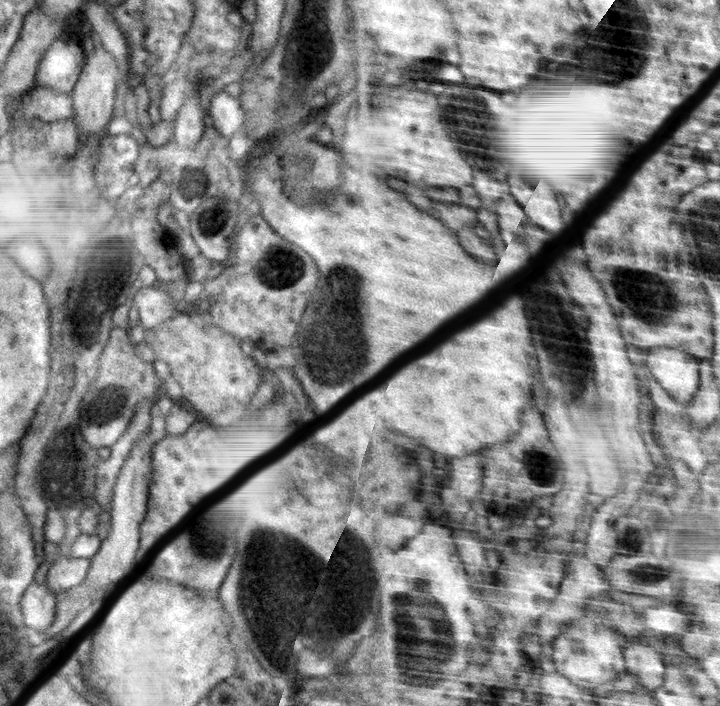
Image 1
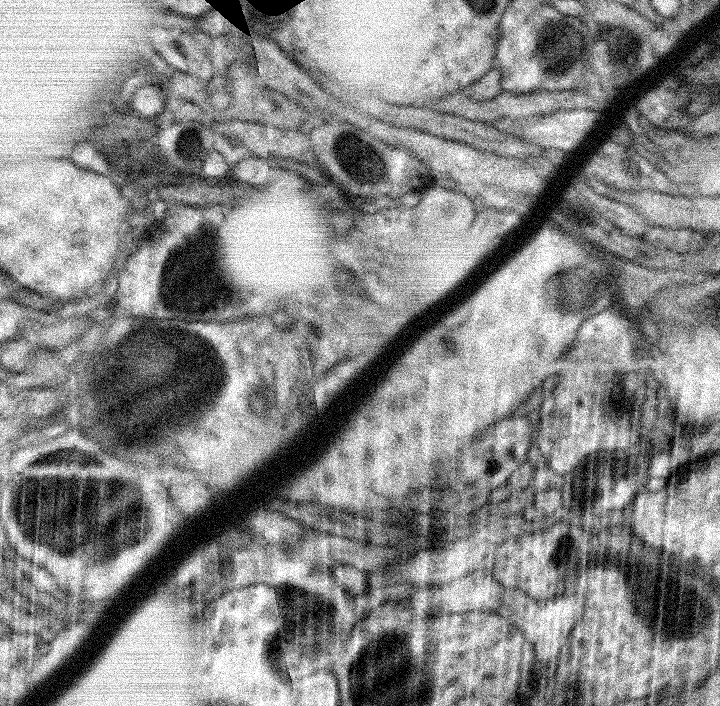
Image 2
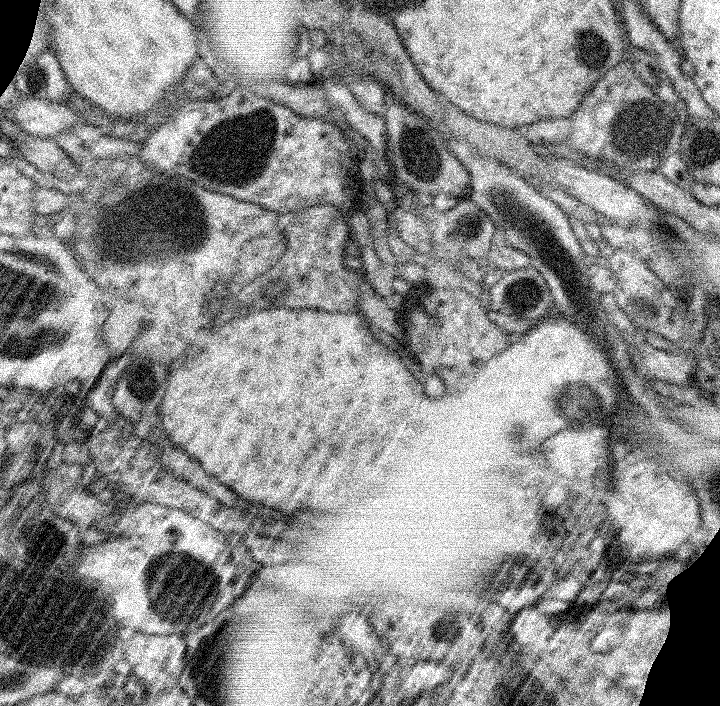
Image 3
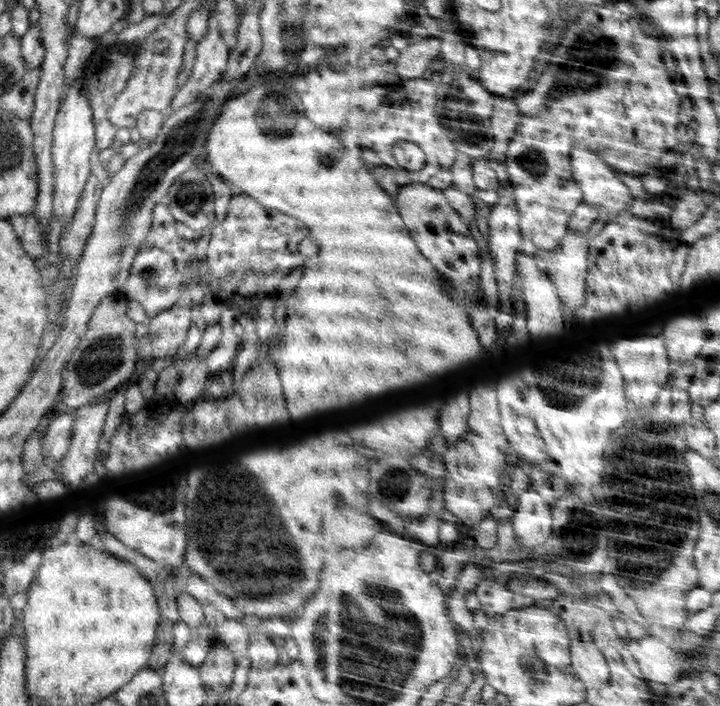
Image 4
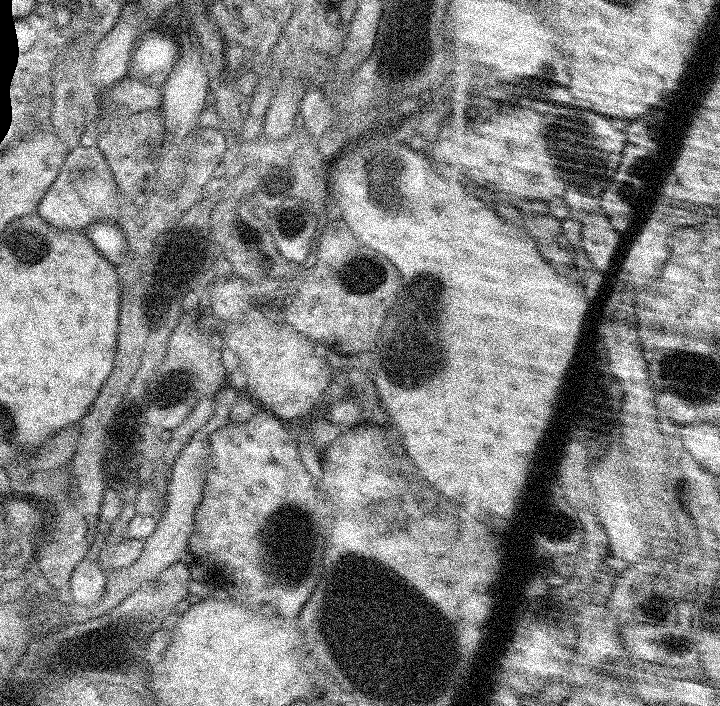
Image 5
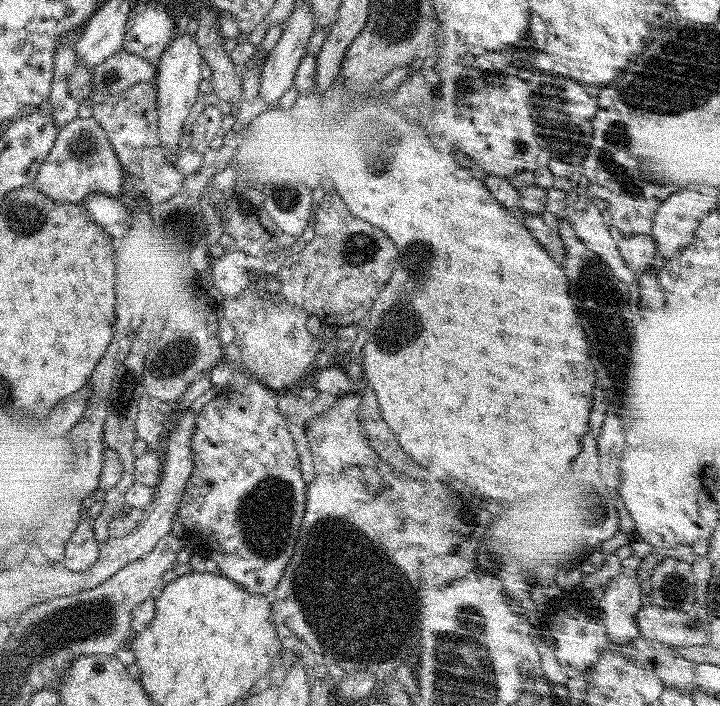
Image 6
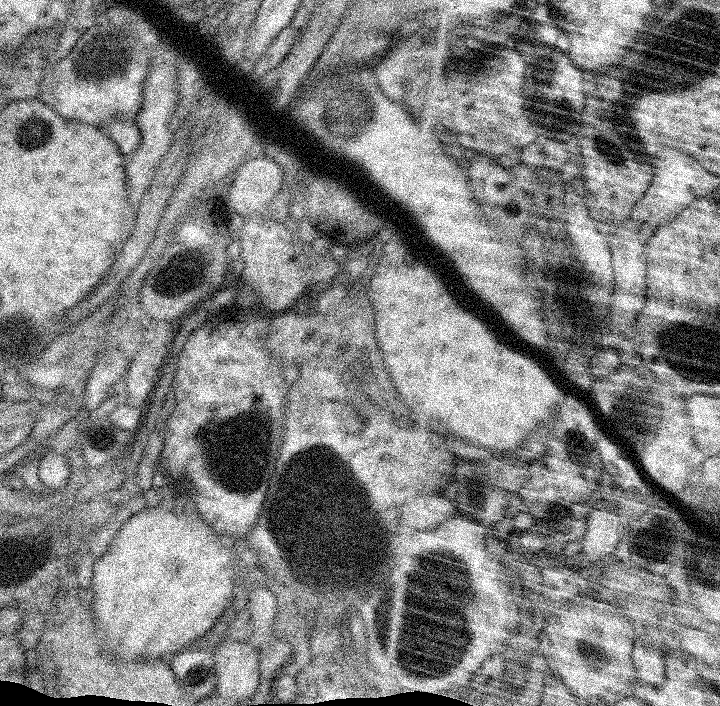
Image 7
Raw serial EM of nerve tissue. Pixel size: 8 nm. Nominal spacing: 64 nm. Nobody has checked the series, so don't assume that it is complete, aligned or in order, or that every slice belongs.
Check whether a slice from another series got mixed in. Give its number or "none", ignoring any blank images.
none

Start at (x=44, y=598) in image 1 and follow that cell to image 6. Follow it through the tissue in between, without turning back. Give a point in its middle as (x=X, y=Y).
(x=83, y=550)

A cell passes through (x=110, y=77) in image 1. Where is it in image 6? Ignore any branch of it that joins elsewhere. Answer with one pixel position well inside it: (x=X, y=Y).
(x=179, y=72)

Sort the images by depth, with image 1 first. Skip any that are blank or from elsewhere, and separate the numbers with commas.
1, 5, 6, 7, 2, 4, 3

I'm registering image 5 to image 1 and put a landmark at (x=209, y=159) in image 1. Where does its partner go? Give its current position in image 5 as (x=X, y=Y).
(x=296, y=157)

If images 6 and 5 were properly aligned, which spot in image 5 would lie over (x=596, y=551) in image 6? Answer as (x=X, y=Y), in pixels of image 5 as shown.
(x=562, y=563)

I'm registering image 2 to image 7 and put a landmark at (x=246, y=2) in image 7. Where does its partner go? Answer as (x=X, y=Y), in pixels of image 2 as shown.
(x=661, y=177)

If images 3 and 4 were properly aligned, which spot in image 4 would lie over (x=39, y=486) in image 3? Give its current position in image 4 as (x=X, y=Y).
(x=531, y=559)

